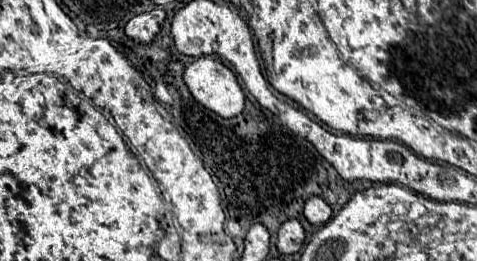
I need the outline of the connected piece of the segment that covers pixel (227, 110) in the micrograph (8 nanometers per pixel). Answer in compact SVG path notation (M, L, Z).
M199 57L187 65L183 81L195 101L221 117L235 117L245 107L245 95L237 83L237 77L231 69L211 57Z

